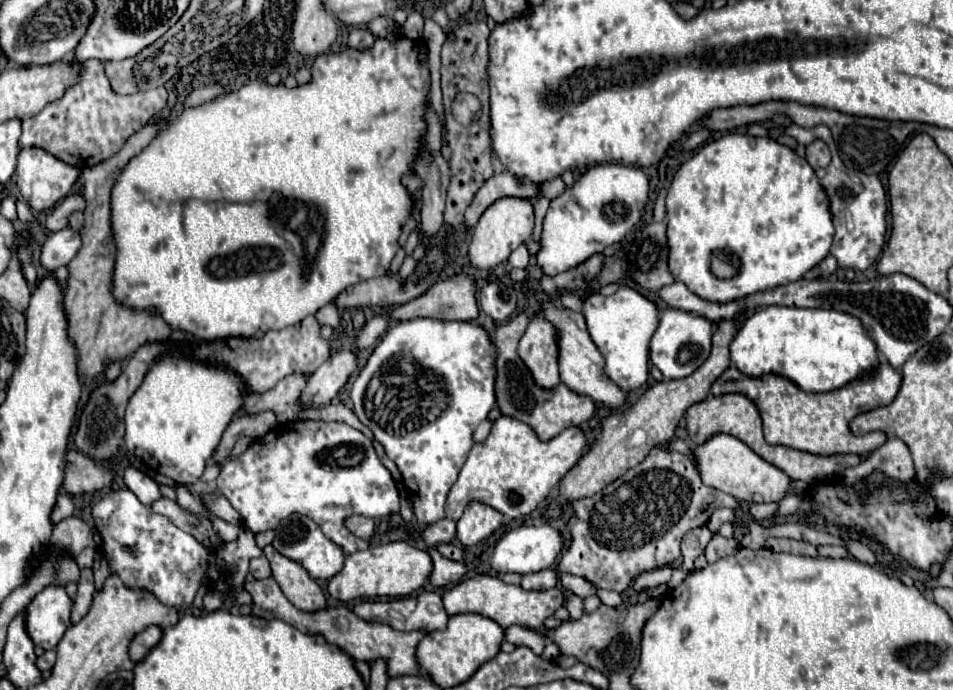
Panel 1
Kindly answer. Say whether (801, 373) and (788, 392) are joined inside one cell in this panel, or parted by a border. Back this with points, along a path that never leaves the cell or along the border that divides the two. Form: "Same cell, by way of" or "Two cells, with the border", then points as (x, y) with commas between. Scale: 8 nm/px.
Two cells, with the border (753, 376), (779, 374), (779, 376), (785, 376), (785, 378), (792, 380), (801, 390), (810, 393), (830, 392), (838, 388)

